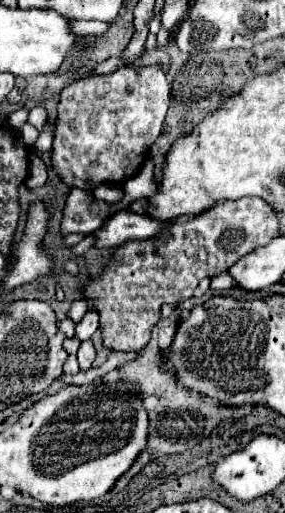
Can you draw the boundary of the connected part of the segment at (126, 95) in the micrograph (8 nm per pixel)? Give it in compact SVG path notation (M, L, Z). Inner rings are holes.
M145 66L139 70L119 68L111 74L89 76L69 84L61 92L57 106L59 124L55 128L55 140L53 140L53 166L57 174L65 180L67 186L79 186L79 188L85 188L87 182L91 184L91 188L95 188L97 184L123 184L139 170L149 148L161 134L170 100L171 86L161 66Z

